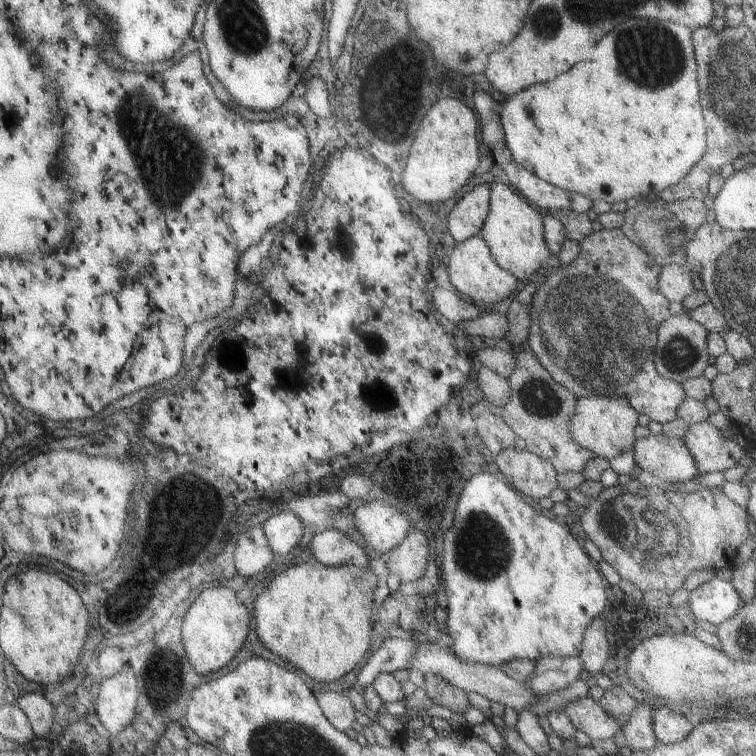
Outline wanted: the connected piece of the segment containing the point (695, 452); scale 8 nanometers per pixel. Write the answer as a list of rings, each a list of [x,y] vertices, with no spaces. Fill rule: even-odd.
[[[705,421],[687,424],[686,427],[681,439],[700,474],[723,472],[748,456],[749,450],[744,448],[744,442],[737,442],[733,437],[731,440],[723,438],[717,428],[709,426]]]

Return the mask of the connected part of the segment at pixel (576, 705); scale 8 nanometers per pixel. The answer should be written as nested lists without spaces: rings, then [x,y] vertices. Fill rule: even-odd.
[[[582,697],[573,699],[568,702],[567,706],[563,709],[568,720],[572,722],[572,726],[576,730],[580,730],[592,740],[607,740],[613,739],[622,730],[622,722],[616,717],[605,713],[602,710],[601,704],[595,702],[590,697]]]

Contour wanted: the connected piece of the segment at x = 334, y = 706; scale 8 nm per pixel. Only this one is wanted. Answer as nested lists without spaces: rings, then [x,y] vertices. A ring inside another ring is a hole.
[[[321,692],[317,696],[316,704],[327,723],[334,730],[344,732],[355,721],[353,717],[355,710],[348,698],[343,695],[343,692]]]

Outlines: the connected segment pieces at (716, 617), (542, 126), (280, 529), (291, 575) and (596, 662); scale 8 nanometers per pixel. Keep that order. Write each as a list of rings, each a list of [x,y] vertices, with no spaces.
[[[717,576],[696,586],[688,597],[686,607],[689,607],[689,615],[715,626],[733,617],[745,605],[730,582]]]
[[[626,19],[617,24],[611,34],[605,34],[595,46],[591,56],[569,68],[567,72],[555,76],[553,80],[545,83],[536,83],[527,86],[516,94],[507,97],[507,100],[497,107],[497,116],[500,118],[502,140],[505,149],[509,151],[511,159],[519,167],[536,178],[559,189],[575,192],[593,201],[604,201],[609,205],[616,201],[624,201],[626,198],[644,196],[649,192],[657,195],[657,192],[666,189],[670,185],[679,182],[685,174],[703,156],[706,150],[706,127],[702,120],[702,109],[698,102],[698,85],[696,82],[696,63],[694,51],[690,42],[692,30],[666,21],[656,19]]]
[[[279,512],[263,522],[263,533],[274,554],[287,554],[301,539],[303,524],[297,514]]]
[[[311,558],[309,562],[285,568],[263,588],[253,602],[255,632],[259,641],[273,655],[284,658],[309,678],[325,683],[339,680],[355,668],[369,650],[374,589],[375,578],[371,570],[360,570],[347,564],[326,566]]]
[[[602,615],[591,620],[582,635],[580,652],[576,655],[582,670],[594,676],[602,671],[608,658],[608,645],[603,622]]]

